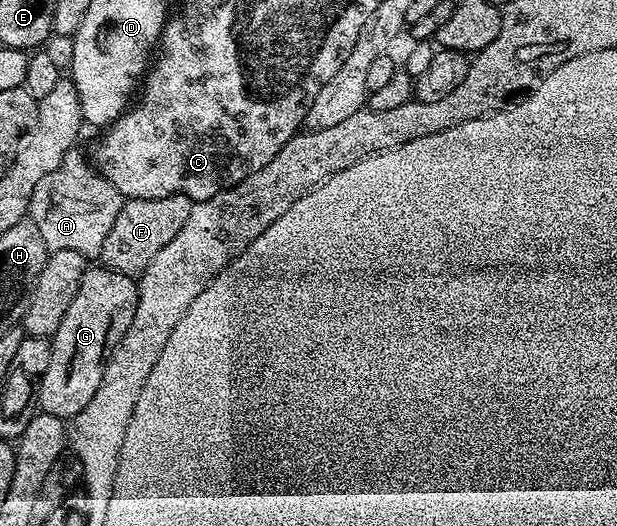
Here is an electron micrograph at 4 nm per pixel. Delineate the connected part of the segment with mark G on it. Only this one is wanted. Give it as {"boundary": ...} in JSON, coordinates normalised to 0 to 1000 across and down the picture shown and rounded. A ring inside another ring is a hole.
{"boundary":[[[170,506],[141,508],[136,529],[130,536],[130,551],[123,551],[123,567],[117,567],[117,582],[104,595],[104,612],[88,631],[81,646],[84,681],[78,686],[78,705],[62,736],[62,772],[66,781],[112,800],[143,764],[149,764],[149,749],[162,736],[162,719],[169,719],[169,696],[178,683],[178,667],[201,643],[207,620],[214,620],[214,605],[220,597],[224,572],[224,532],[216,525],[203,525]]]}

